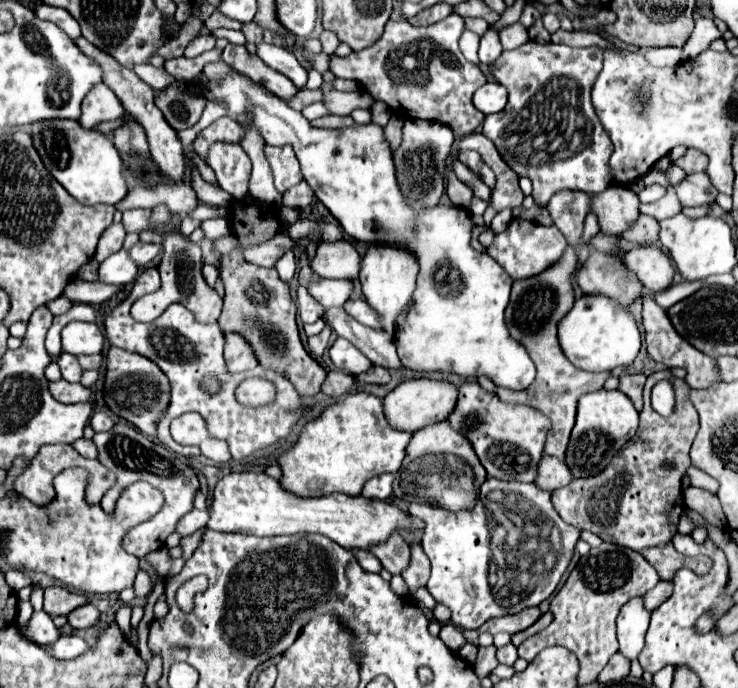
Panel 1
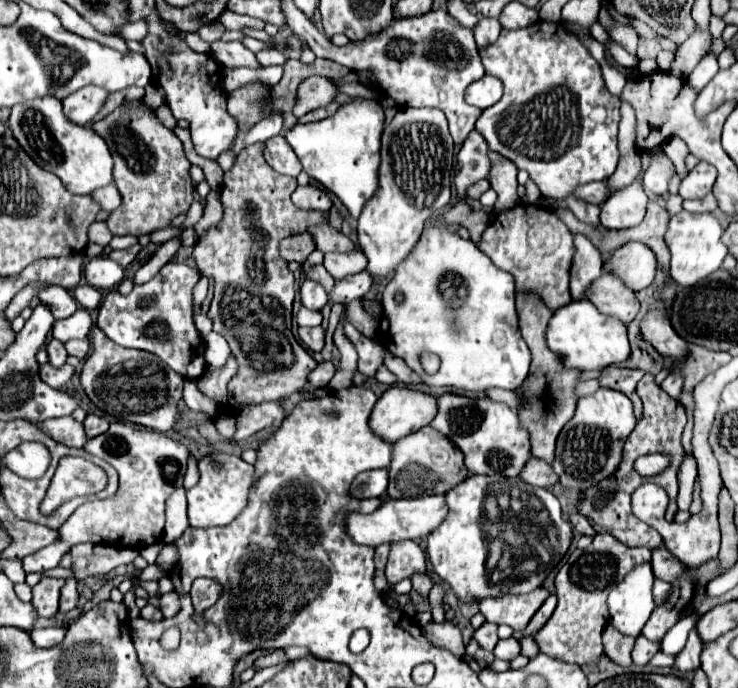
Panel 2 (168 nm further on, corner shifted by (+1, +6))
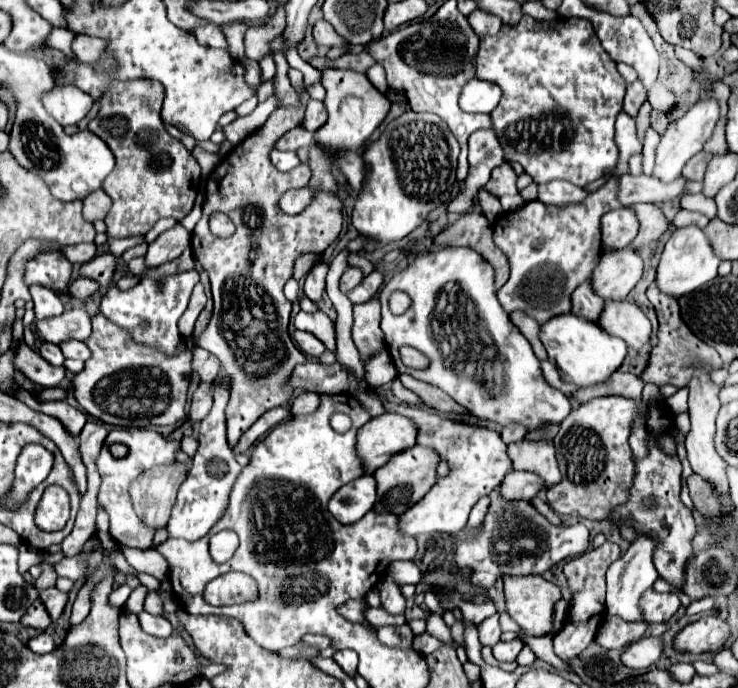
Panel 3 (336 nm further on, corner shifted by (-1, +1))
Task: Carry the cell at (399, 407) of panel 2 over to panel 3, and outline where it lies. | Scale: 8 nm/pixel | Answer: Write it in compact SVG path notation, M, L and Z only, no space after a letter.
M385 411L373 417L357 433L357 453L373 473L383 467L391 455L405 451L417 443L417 425L399 413Z

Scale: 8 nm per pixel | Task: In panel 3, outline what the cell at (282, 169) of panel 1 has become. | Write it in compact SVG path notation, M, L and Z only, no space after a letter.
M273 149L271 161L279 171L291 171L301 163L295 151L279 151L279 149Z

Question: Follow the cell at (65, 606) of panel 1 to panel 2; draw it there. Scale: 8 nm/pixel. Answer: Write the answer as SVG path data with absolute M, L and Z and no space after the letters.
M43 576L39 584L33 586L33 608L41 618L53 618L59 610L59 590L63 586L61 578Z

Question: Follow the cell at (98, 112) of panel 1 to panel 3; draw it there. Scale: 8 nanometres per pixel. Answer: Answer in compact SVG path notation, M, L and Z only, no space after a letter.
M55 87L49 95L43 97L43 103L45 103L45 109L63 125L75 125L79 123L89 111L91 111L91 105L93 105L93 99L79 91L77 87Z

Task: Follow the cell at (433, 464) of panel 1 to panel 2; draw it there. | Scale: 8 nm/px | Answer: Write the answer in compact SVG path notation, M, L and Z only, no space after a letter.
M425 426L423 430L409 434L393 444L393 456L389 466L389 486L387 498L417 498L423 494L447 494L447 490L455 488L467 476L467 468L463 466L463 454L443 438L437 430Z

